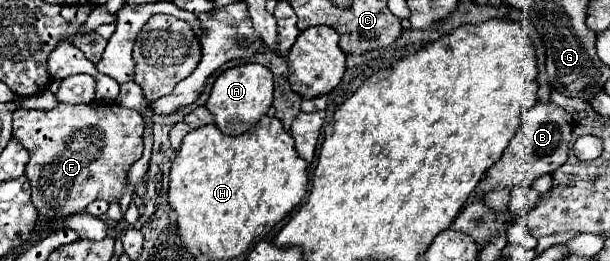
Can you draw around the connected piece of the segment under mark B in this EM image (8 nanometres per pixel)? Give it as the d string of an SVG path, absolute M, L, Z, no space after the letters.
M551 101L537 103L535 107L531 107L523 115L517 133L513 135L509 147L503 151L503 157L487 171L487 177L479 183L479 187L477 187L479 195L487 193L495 185L503 185L509 189L513 189L517 185L529 187L539 175L553 173L559 165L563 165L567 161L569 141L571 141L571 125L573 125L573 115Z

